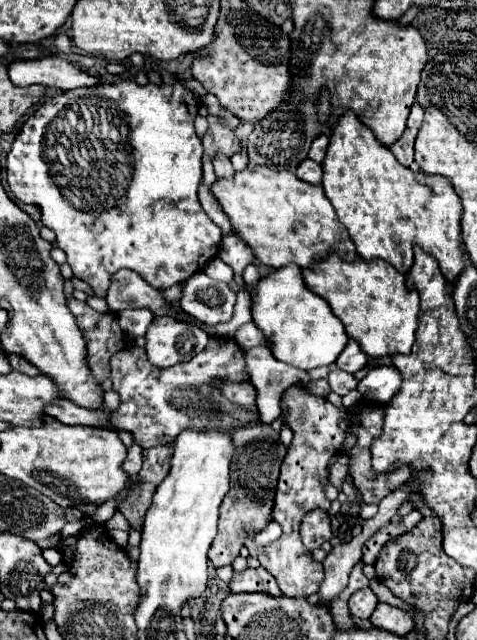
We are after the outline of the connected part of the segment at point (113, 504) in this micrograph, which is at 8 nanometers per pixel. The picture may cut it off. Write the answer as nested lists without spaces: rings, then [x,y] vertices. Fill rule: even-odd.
[[[117,497],[113,501],[105,501],[105,505],[99,505],[95,515],[93,515],[93,519],[97,523],[105,523],[105,521],[109,521],[113,517],[115,511],[117,511]]]

